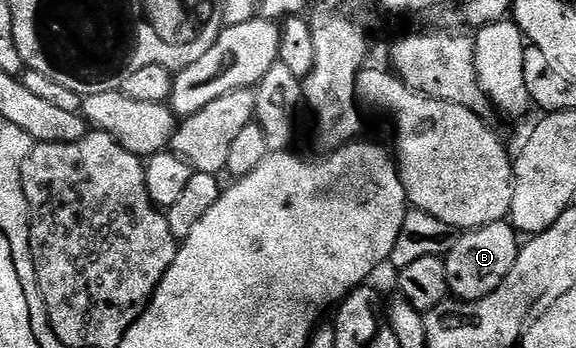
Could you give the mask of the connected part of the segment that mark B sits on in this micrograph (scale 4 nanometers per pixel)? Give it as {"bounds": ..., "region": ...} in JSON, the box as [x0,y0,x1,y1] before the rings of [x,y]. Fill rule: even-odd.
{"bounds":[444,222,519,299],"region":[[[512,222],[489,223],[485,227],[466,230],[444,256],[450,292],[459,299],[487,297],[511,273],[519,250],[519,235]]]}

